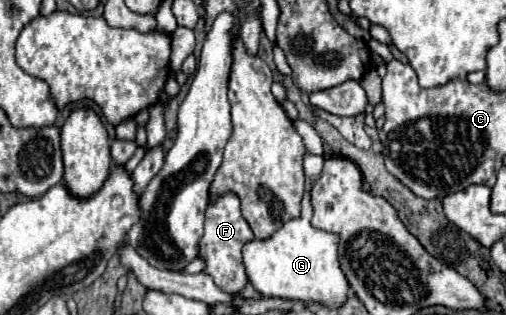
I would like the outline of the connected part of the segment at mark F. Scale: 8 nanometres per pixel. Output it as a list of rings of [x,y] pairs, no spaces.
[[[233,193],[223,195],[217,199],[217,203],[209,205],[205,211],[205,233],[201,237],[201,251],[199,257],[207,261],[205,273],[213,277],[213,281],[225,289],[227,293],[239,293],[239,289],[245,287],[247,275],[243,269],[243,259],[241,259],[241,249],[247,241],[253,239],[253,231],[247,225],[247,221],[241,217],[239,211],[239,199]]]

